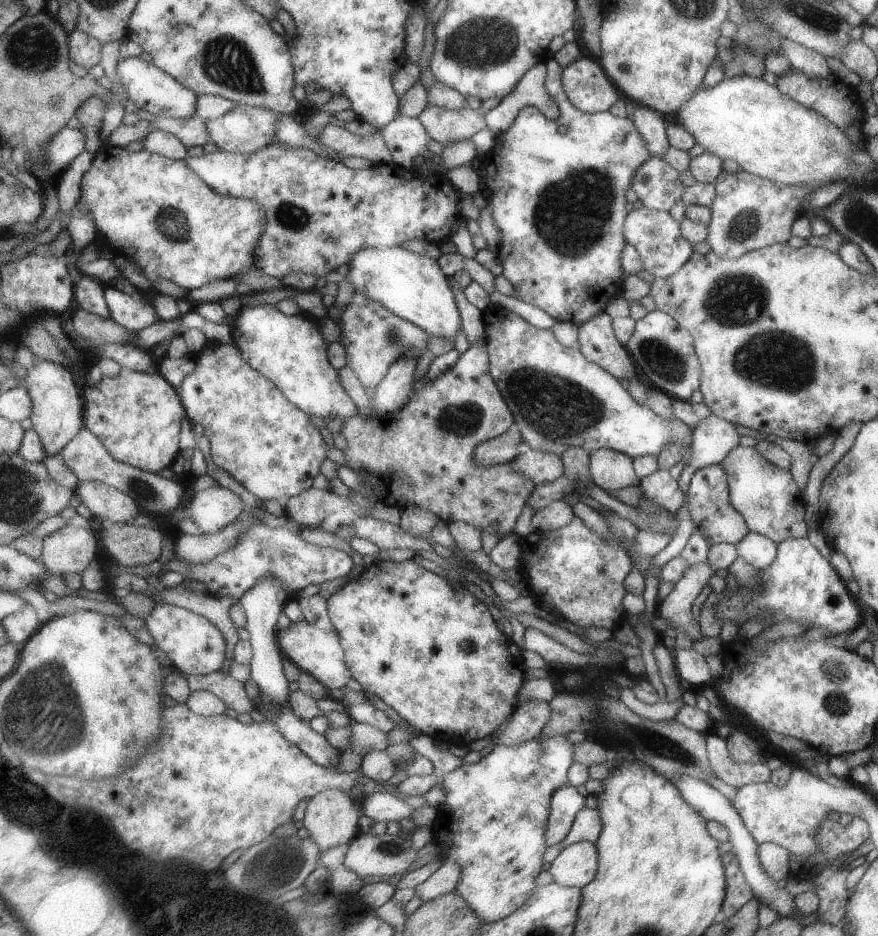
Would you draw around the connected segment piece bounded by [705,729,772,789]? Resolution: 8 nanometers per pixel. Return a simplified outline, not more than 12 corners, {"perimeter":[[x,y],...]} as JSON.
{"perimeter":[[706,735],[716,778],[736,789],[771,780],[766,762],[734,762],[726,738]]}

